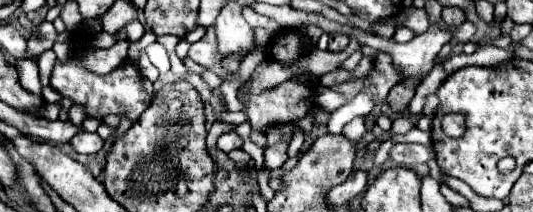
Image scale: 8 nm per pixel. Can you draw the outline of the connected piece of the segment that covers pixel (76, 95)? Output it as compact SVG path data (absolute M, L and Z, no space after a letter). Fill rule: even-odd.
M81 24L77 28L81 34L73 34L71 36L71 58L67 62L57 62L53 66L51 72L51 86L65 98L69 98L73 104L83 106L87 116L99 118L99 116L107 116L107 114L125 114L129 120L139 120L139 116L149 108L151 104L151 96L145 92L143 88L143 78L139 68L133 62L123 62L119 64L113 72L99 76L89 72L83 64L81 64L81 54L91 48L91 36L85 36L85 30L89 30L85 24Z

